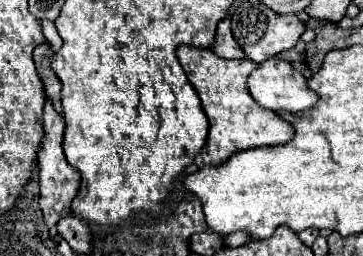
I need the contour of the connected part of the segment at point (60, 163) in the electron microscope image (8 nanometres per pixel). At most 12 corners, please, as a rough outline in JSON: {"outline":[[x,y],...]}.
{"outline":[[43,106],[39,206],[53,228],[71,216],[79,170],[65,162],[65,120]]}

